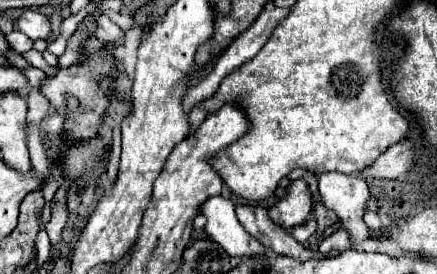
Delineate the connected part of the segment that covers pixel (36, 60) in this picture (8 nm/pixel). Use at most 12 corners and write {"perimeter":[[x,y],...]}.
{"perimeter":[[35,49],[23,56],[32,67],[42,69],[47,76],[52,76],[57,67],[49,66],[42,53]]}

